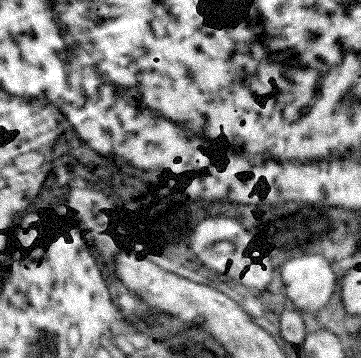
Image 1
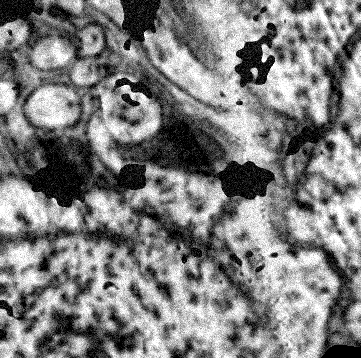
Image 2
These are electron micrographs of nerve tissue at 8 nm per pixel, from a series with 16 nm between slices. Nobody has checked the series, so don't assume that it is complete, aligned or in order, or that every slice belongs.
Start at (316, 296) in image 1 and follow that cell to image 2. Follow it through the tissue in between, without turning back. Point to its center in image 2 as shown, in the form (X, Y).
(51, 105)

